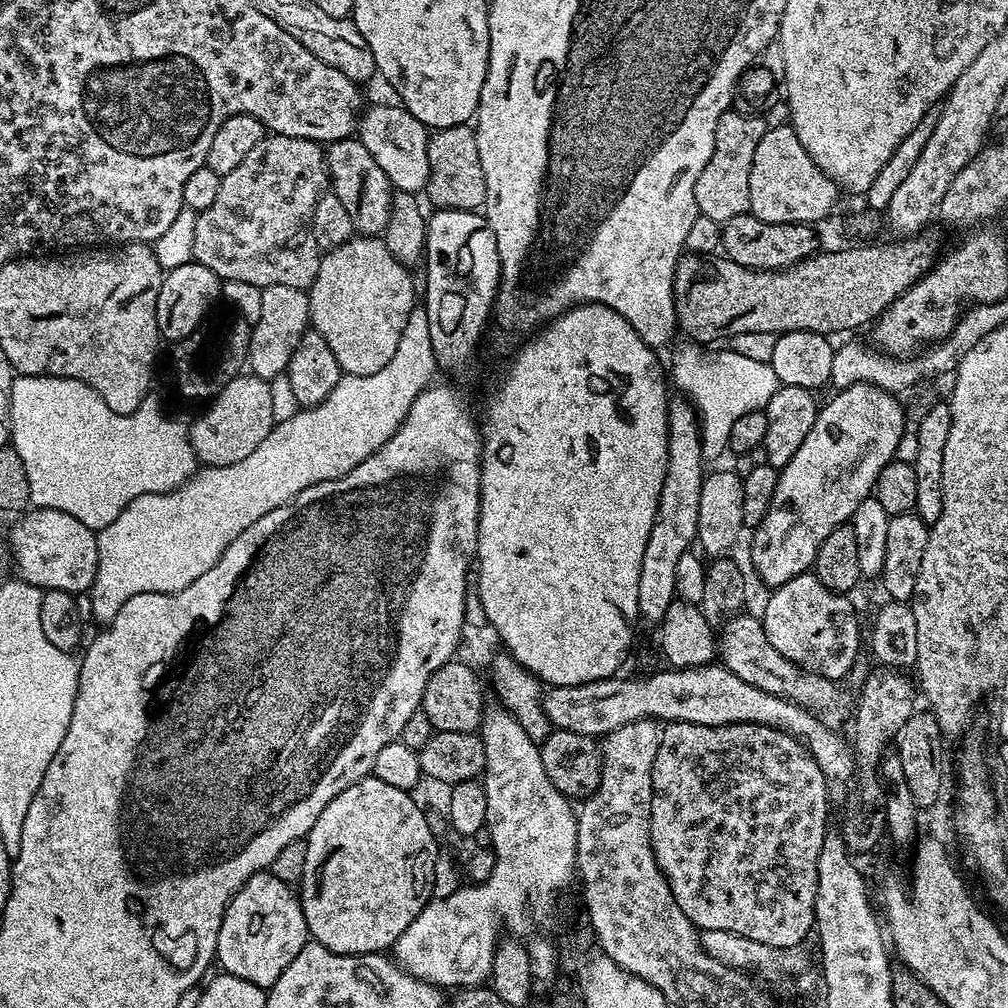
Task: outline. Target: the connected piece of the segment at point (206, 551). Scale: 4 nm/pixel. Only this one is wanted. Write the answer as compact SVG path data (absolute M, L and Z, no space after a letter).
M417 306L410 310L410 318L406 318L406 330L402 330L402 338L398 342L398 350L394 350L394 358L390 358L390 362L386 366L382 366L382 370L378 370L378 374L341 375L338 386L334 386L334 390L330 390L330 394L325 400L318 402L313 408L300 408L293 417L273 424L270 434L266 434L266 439L255 448L254 454L242 458L242 462L234 462L230 466L218 466L217 468L204 466L175 492L155 492L134 498L134 502L130 502L130 506L126 506L122 510L122 514L118 514L118 518L114 518L114 522L110 522L110 526L96 532L98 570L94 574L94 582L90 589L93 600L93 621L100 626L108 624L114 618L114 614L118 614L118 610L122 610L122 606L126 606L126 602L130 602L130 598L134 598L134 594L186 590L186 586L190 586L190 582L202 578L202 574L206 574L206 570L210 570L210 566L214 566L214 562L218 562L218 558L222 558L222 554L228 549L230 542L234 542L234 538L238 538L238 534L242 534L242 530L246 530L246 526L254 526L254 522L258 522L258 518L262 518L262 514L270 514L270 510L278 510L278 506L290 503L299 492L306 490L311 484L330 482L350 474L350 470L354 470L354 466L358 466L363 460L370 458L370 454L378 451L396 433L398 426L402 426L410 406L414 406L416 395L433 383L432 375L435 372L438 372L438 365L434 346L430 343L428 311L422 306Z

